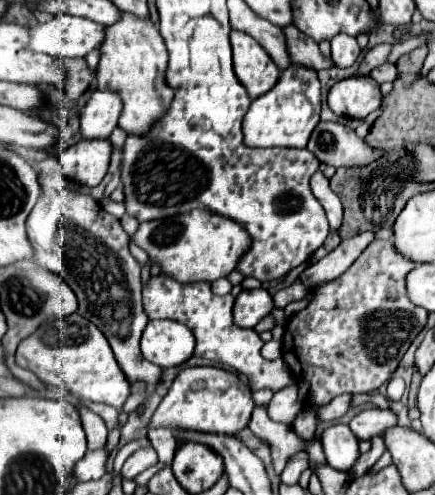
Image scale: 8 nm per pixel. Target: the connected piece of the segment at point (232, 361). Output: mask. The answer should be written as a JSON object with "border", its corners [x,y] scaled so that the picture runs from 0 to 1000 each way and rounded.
{"border":[[[366,556],[366,560],[347,560],[343,572],[329,580],[329,616],[343,644],[398,644],[434,661],[453,685],[448,697],[453,721],[471,721],[536,741],[545,754],[568,762],[577,790],[595,790],[605,782],[623,782],[628,790],[641,790],[646,782],[678,774],[678,766],[660,749],[660,737],[646,725],[614,729],[600,721],[600,701],[609,693],[582,665],[559,665],[536,653],[531,630],[538,610],[540,600],[531,596],[513,596],[513,600],[490,596],[485,576],[476,568],[411,572],[402,564]]]}

